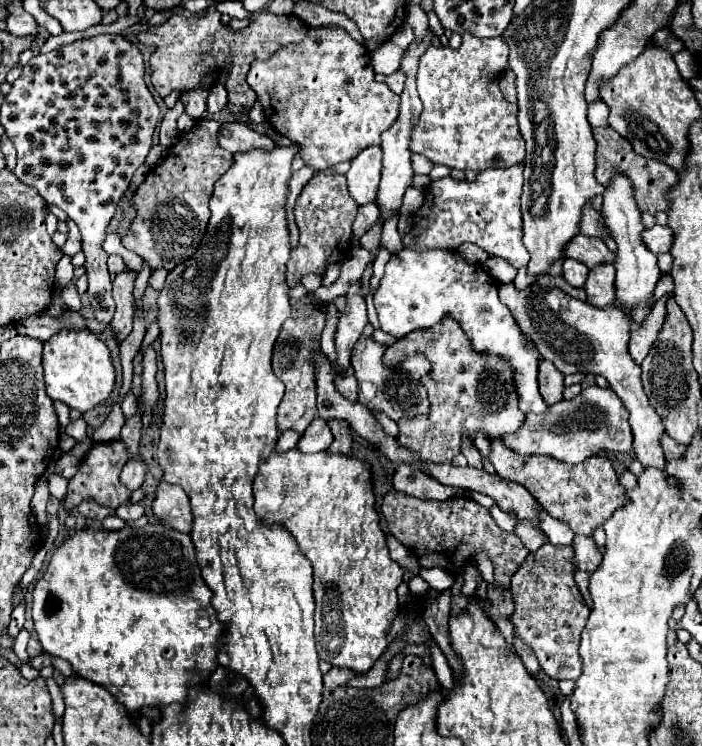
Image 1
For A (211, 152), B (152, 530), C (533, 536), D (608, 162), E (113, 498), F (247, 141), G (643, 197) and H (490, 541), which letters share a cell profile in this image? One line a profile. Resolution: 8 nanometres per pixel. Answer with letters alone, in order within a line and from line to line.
A
B
C
D G
E
F
H

